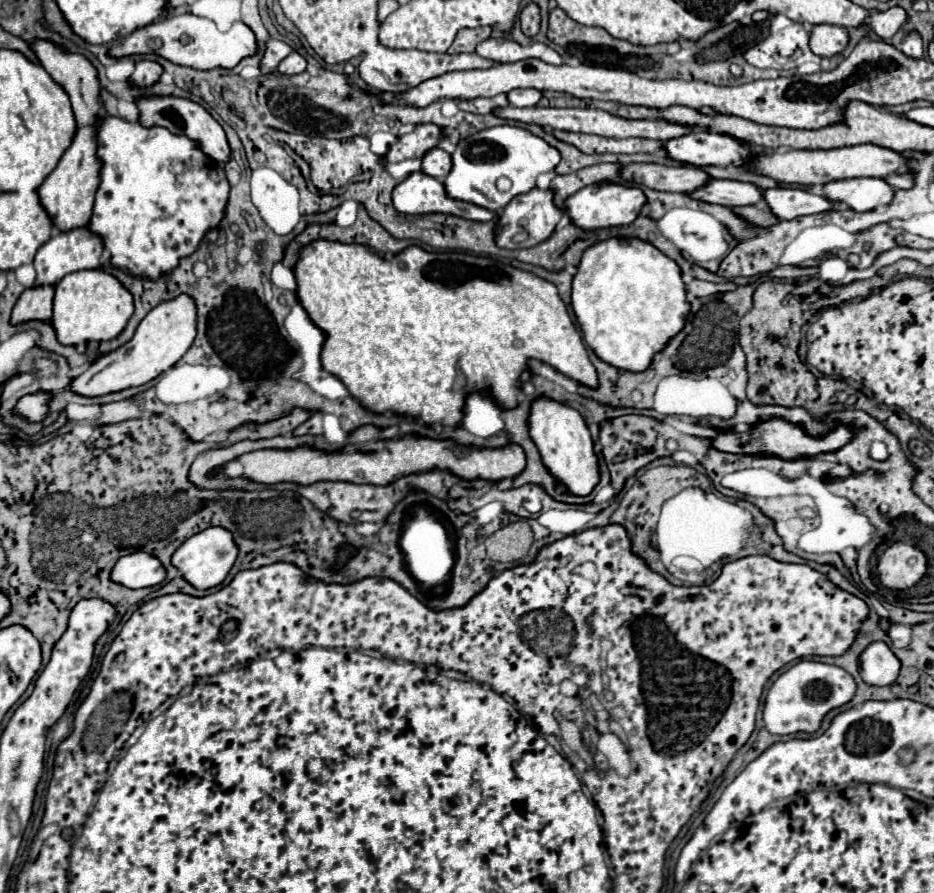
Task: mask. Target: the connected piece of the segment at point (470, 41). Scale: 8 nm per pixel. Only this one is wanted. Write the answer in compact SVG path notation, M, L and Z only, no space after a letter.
M485 26L485 28L467 28L467 30L461 30L457 36L455 36L455 42L451 44L451 48L447 50L449 54L459 54L459 52L475 52L477 44L487 40L491 34L491 28Z

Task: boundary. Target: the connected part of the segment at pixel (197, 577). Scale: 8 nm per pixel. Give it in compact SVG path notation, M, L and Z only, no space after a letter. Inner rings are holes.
M207 528L195 536L191 536L189 540L185 540L173 554L171 558L171 564L183 574L183 578L199 588L199 590L209 590L209 588L215 588L219 586L225 576L229 574L233 562L237 558L237 546L233 542L233 536L231 532L227 532L225 528Z

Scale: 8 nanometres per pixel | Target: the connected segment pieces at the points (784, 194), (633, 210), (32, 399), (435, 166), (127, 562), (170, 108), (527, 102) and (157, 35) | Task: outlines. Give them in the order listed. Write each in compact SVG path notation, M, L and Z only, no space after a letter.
M773 188L763 192L763 200L771 214L779 220L793 220L807 214L819 214L831 210L831 202L823 196L809 194L801 188Z
M595 184L581 188L575 196L569 196L563 204L565 212L571 216L571 222L583 230L599 230L613 226L627 226L637 216L641 206L645 204L645 194L637 186L621 186L621 184Z
M35 392L35 394L25 394L17 400L15 404L15 414L25 418L27 422L43 422L49 416L49 402L51 402L49 392Z
M433 148L427 156L421 158L421 170L437 180L445 180L447 172L451 170L451 156L445 150Z
M133 552L117 560L111 570L111 582L125 588L149 588L165 580L165 568L161 562L147 552Z
M151 96L151 98L141 98L137 102L139 110L141 110L141 118L139 122L145 126L145 128L153 128L153 126L163 126L167 130L171 130L173 134L183 134L195 142L201 144L201 150L225 164L229 158L231 158L231 148L229 148L229 142L227 142L227 136L225 136L225 130L221 128L221 124L203 108L199 106L197 102L193 100L185 100L185 98L175 98L175 96Z
M517 88L517 90L511 90L507 94L509 104L511 106L519 106L519 108L523 108L523 106L535 106L539 102L539 98L541 98L539 90L521 90L521 88Z
M181 14L181 16L171 16L157 20L149 26L137 28L129 36L125 36L119 44L109 48L111 58L123 58L123 56L133 56L133 54L157 54L173 64L179 66L189 66L197 70L213 70L213 68L233 68L243 60L245 56L255 54L257 42L249 26L243 22L233 22L233 26L227 32L221 32L215 22L207 18L199 18L193 14Z

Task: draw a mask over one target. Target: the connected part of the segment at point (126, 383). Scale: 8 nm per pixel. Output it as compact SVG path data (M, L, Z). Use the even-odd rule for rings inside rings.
M181 294L173 300L155 306L139 324L135 336L125 346L95 360L83 374L71 380L69 388L81 396L105 396L111 392L121 392L127 388L143 386L169 370L191 346L191 338L197 334L197 313L191 296Z

